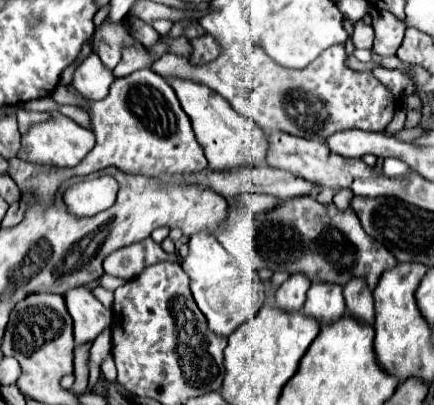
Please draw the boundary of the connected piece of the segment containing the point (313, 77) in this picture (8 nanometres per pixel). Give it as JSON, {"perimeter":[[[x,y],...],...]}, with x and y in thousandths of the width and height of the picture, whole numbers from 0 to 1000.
{"perimeter":[[[535,111],[507,131],[502,146],[461,165],[442,165],[429,141],[382,131],[350,160],[350,175],[378,195],[419,190],[475,210],[512,235],[539,274],[604,319],[654,323],[733,348],[793,319],[885,323],[912,284],[917,244],[857,180],[811,175],[793,151],[793,111],[765,111],[705,170],[659,170],[631,156],[599,116],[562,121],[558,111]]]}

